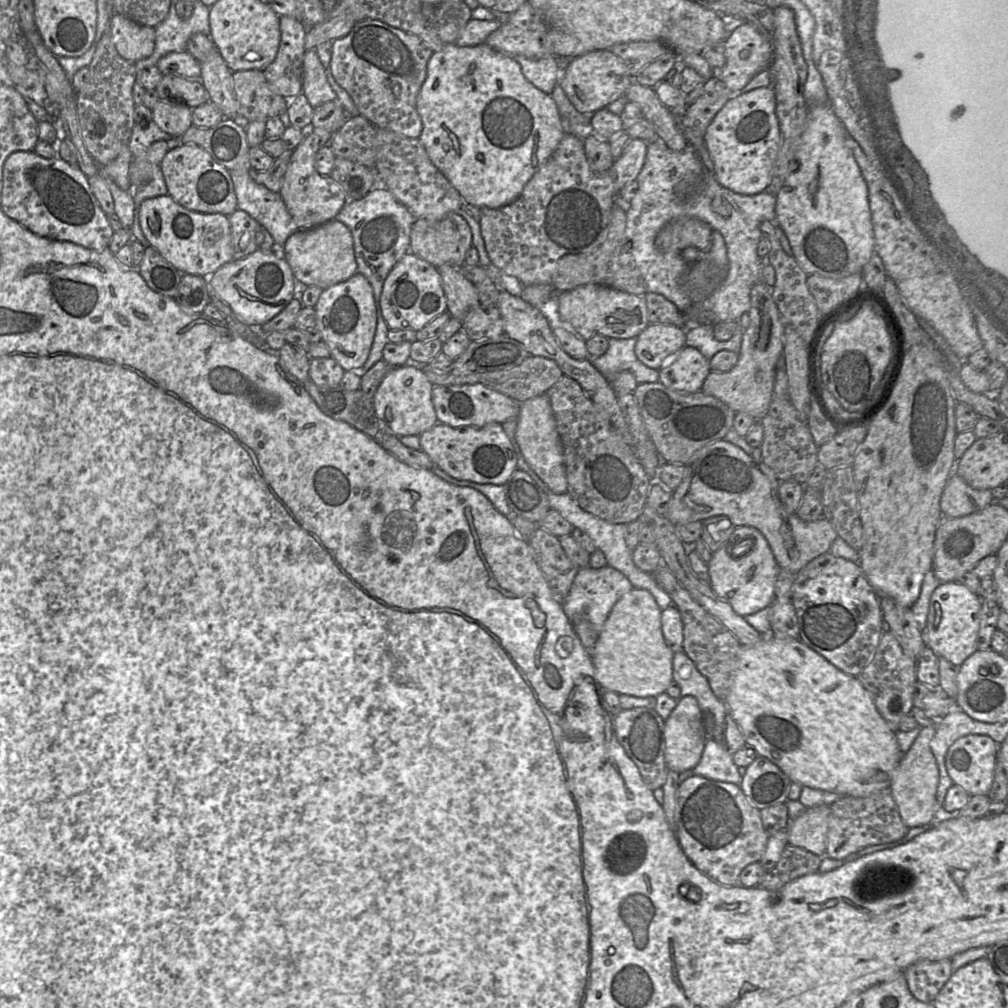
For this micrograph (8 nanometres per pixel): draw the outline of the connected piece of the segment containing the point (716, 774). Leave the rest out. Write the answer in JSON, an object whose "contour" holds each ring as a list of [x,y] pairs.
{"contour":[[[707,739],[699,763],[692,769],[679,774],[682,783],[692,776],[702,776],[710,780],[733,783],[741,786],[743,776],[739,767],[733,761],[725,744],[718,744],[713,739]]]}

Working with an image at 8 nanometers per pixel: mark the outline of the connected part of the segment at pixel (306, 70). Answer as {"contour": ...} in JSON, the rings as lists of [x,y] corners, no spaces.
{"contour":[[[315,49],[306,51],[303,58],[302,93],[314,108],[336,99],[326,69]]]}

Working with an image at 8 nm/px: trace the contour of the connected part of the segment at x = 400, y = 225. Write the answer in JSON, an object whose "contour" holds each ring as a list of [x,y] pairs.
{"contour":[[[376,174],[373,188],[363,198],[346,202],[334,219],[343,223],[350,230],[357,263],[357,273],[362,274],[370,283],[375,300],[377,325],[369,356],[362,368],[358,370],[360,374],[363,374],[382,359],[383,349],[389,342],[387,336],[389,328],[380,308],[381,292],[389,272],[409,252],[410,234],[415,218],[386,189],[383,181]]]}

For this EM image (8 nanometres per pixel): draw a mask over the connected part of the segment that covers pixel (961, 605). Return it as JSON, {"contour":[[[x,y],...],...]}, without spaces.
{"contour":[[[959,582],[942,583],[934,591],[925,629],[925,644],[938,656],[955,666],[978,650],[978,634],[981,622],[982,600],[967,586]]]}

